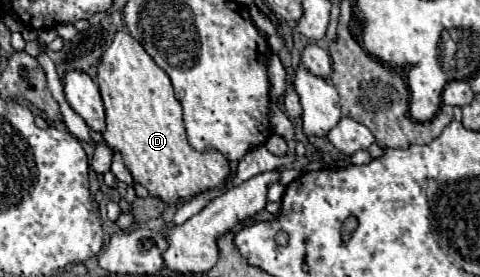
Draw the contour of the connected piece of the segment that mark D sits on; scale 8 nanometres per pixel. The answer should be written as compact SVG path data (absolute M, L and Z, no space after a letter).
M117 31L111 47L103 53L101 63L97 65L97 85L105 103L107 129L103 139L109 147L121 153L125 167L131 171L133 179L147 187L153 197L161 197L165 203L177 203L179 199L193 197L207 189L215 189L225 183L231 173L229 161L217 151L197 151L189 145L185 137L185 127L181 121L181 103L173 95L173 85L167 73L147 55L147 51L125 31Z

